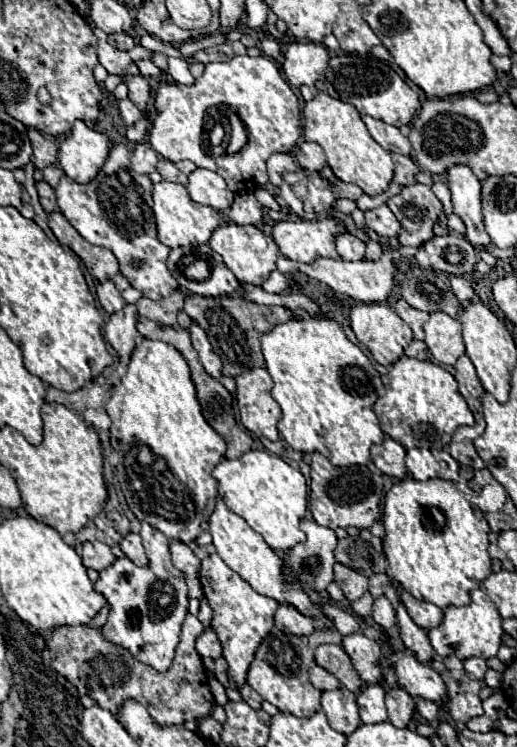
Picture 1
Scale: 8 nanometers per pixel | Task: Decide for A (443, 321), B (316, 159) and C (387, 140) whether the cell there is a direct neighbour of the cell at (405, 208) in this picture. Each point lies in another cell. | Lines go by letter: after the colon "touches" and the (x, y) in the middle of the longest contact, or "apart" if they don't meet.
A: apart
B: apart
C: apart

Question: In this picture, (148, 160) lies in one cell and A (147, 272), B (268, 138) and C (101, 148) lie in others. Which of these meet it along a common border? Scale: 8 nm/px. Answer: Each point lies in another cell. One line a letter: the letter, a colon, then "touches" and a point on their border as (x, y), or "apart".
A: touches (131, 165)
B: touches (153, 148)
C: apart

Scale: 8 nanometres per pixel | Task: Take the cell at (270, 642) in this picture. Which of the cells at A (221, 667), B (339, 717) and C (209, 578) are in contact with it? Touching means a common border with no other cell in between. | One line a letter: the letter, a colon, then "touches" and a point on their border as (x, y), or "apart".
A: apart
B: touches (320, 701)
C: touches (255, 653)

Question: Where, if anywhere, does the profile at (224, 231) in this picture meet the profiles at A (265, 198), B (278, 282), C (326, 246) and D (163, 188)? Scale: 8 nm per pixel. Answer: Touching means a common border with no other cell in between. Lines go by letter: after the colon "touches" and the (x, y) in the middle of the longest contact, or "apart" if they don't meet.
A: apart
B: touches (267, 277)
C: touches (274, 241)
D: touches (212, 232)

